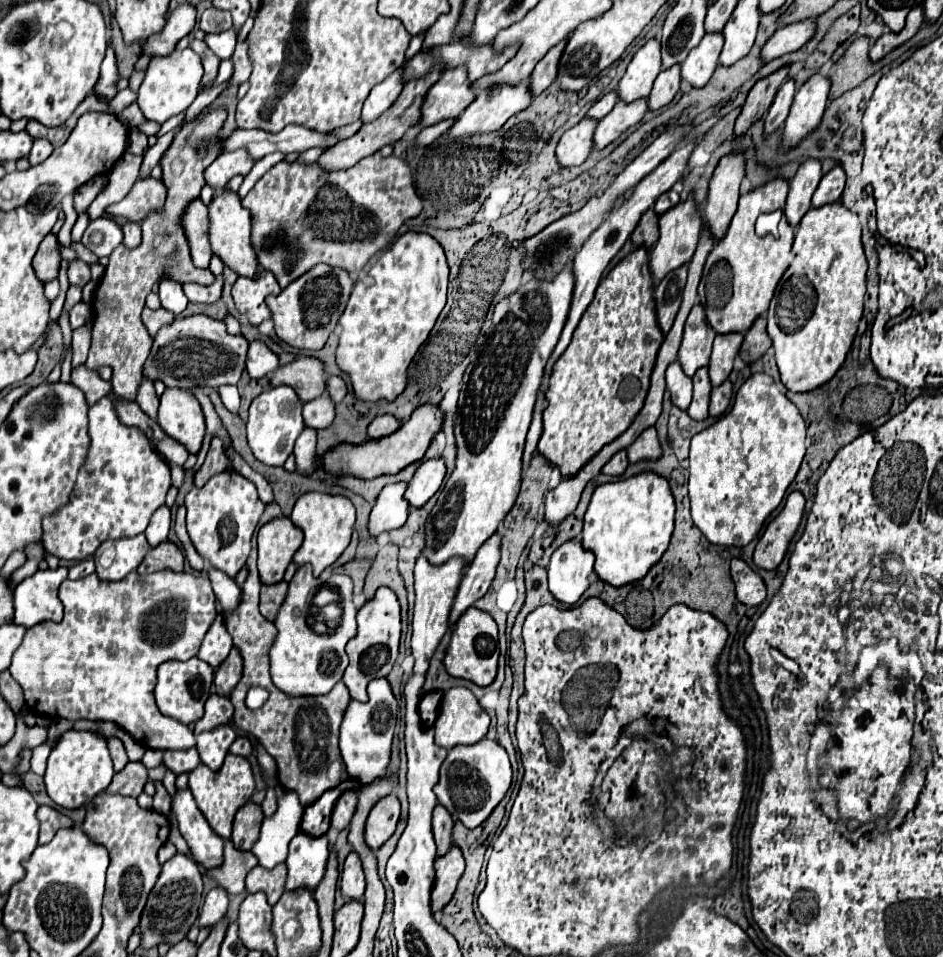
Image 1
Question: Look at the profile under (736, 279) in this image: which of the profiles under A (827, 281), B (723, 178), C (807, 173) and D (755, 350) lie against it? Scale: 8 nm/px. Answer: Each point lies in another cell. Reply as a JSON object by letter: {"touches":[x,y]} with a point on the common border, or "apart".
{"A":{"touches":[793,258]},"B":{"touches":[730,221]},"C":{"touches":[786,195]},"D":{"touches":[754,321]}}

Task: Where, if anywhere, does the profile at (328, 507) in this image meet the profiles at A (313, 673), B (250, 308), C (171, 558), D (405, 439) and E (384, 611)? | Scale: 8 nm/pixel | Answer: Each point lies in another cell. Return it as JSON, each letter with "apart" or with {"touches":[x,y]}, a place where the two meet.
{"A":{"touches":[309,567]},"B":"apart","C":"apart","D":"apart","E":"apart"}

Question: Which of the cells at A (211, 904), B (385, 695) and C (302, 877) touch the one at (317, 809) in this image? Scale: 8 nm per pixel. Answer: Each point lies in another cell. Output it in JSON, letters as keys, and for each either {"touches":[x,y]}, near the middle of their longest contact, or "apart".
{"A":"apart","B":{"touches":[354,779]},"C":{"touches":[309,834]}}

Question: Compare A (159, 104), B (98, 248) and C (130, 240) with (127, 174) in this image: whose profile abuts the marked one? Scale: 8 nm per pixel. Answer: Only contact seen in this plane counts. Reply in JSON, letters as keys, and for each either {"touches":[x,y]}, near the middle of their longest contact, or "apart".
{"A":"apart","B":{"touches":[98,217]},"C":"apart"}

